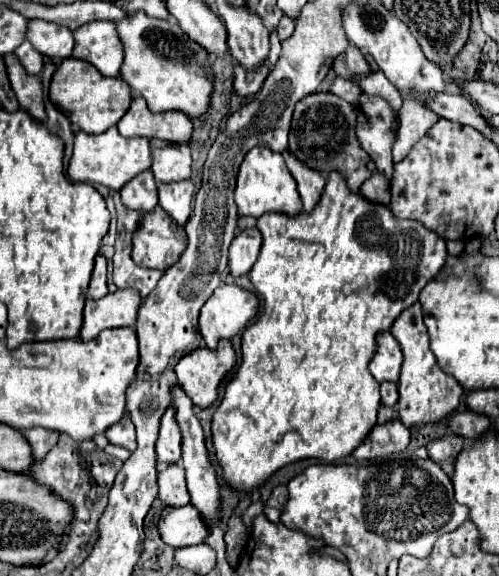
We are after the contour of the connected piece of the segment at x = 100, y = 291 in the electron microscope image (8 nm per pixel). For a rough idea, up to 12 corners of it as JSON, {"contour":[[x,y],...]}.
{"contour":[[97,255],[87,299],[107,293],[107,259]]}

